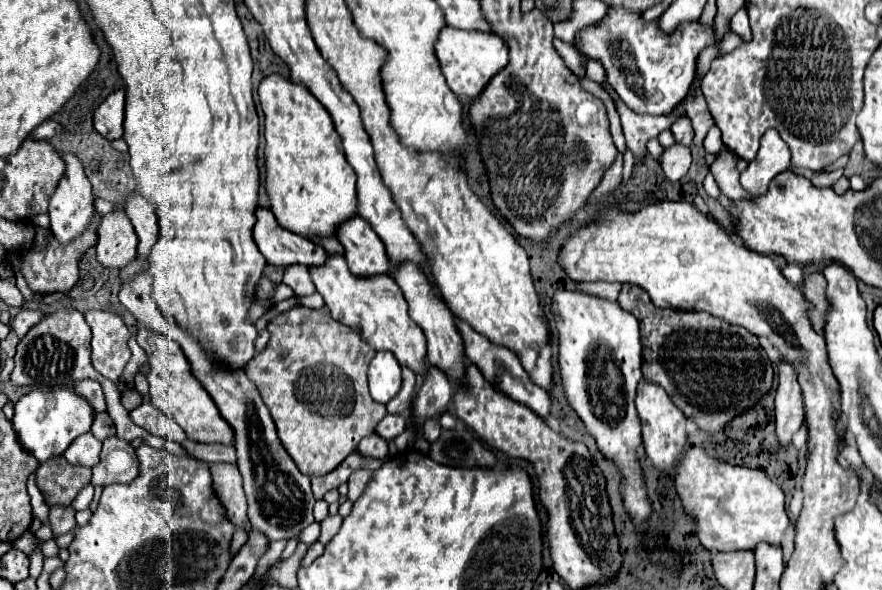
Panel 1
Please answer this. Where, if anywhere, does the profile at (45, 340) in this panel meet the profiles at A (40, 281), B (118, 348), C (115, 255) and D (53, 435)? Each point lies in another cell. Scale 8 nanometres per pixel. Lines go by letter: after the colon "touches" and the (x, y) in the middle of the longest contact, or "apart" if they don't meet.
A: apart
B: touches (90, 346)
C: apart
D: touches (63, 388)

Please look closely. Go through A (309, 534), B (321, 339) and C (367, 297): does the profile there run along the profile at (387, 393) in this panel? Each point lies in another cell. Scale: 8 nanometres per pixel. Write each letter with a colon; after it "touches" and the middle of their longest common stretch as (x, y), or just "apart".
A: apart
B: touches (368, 383)
C: touches (392, 354)

